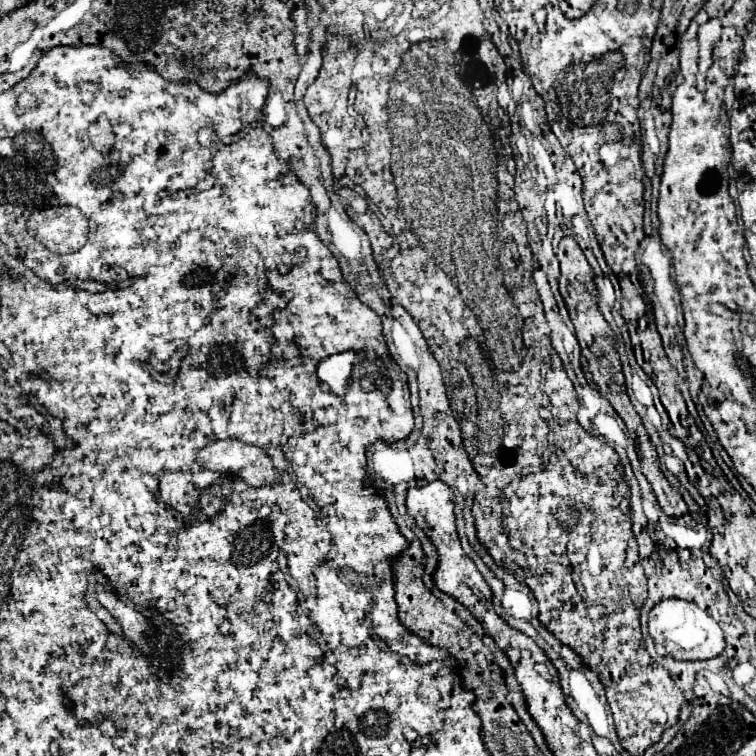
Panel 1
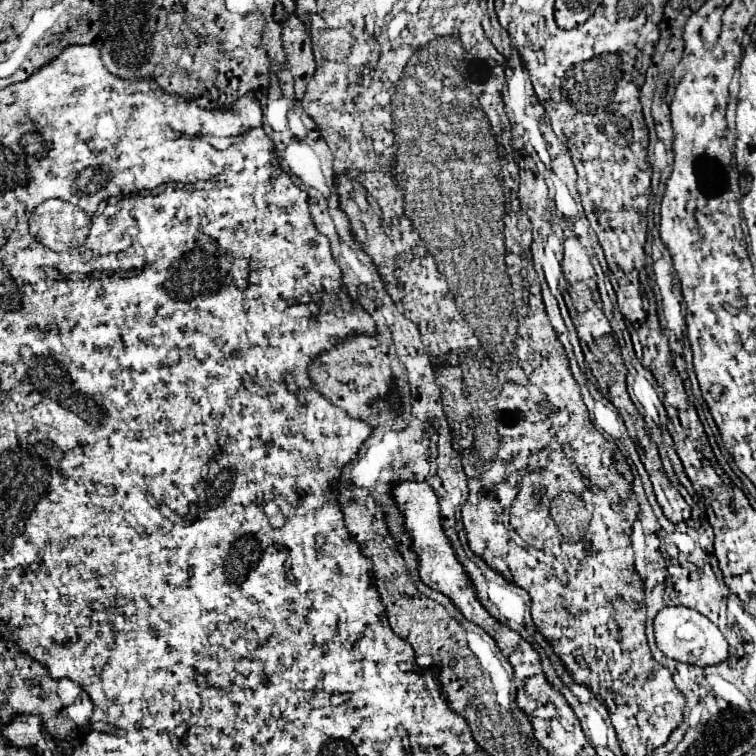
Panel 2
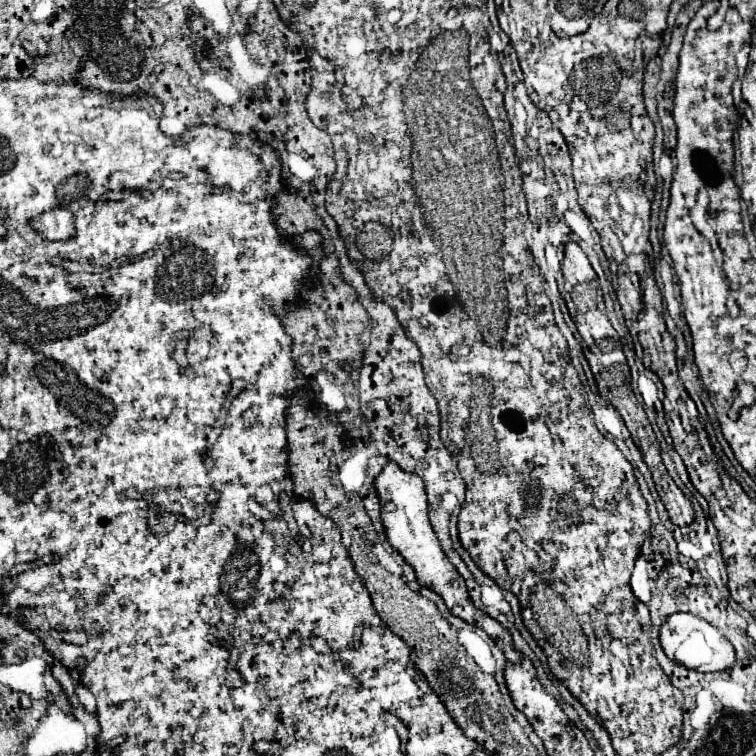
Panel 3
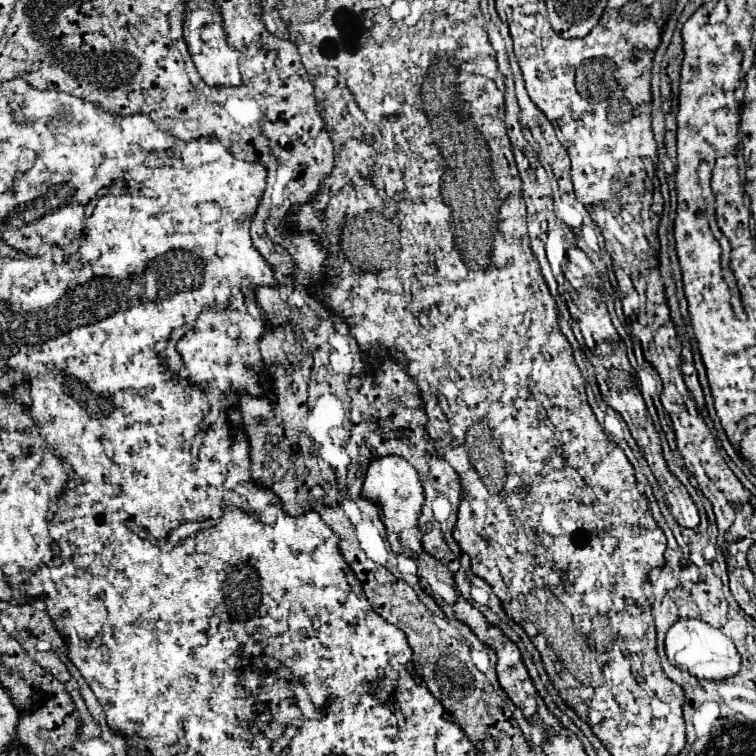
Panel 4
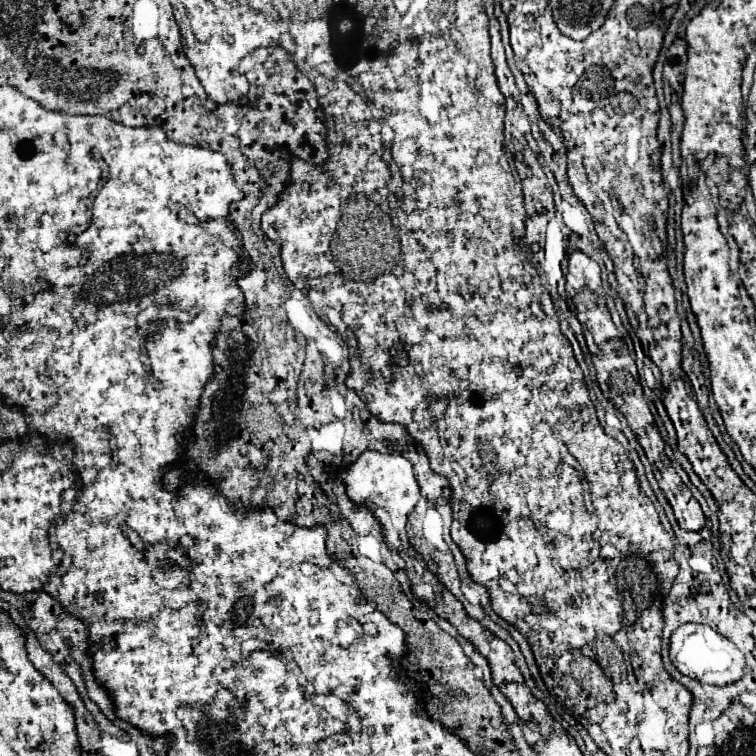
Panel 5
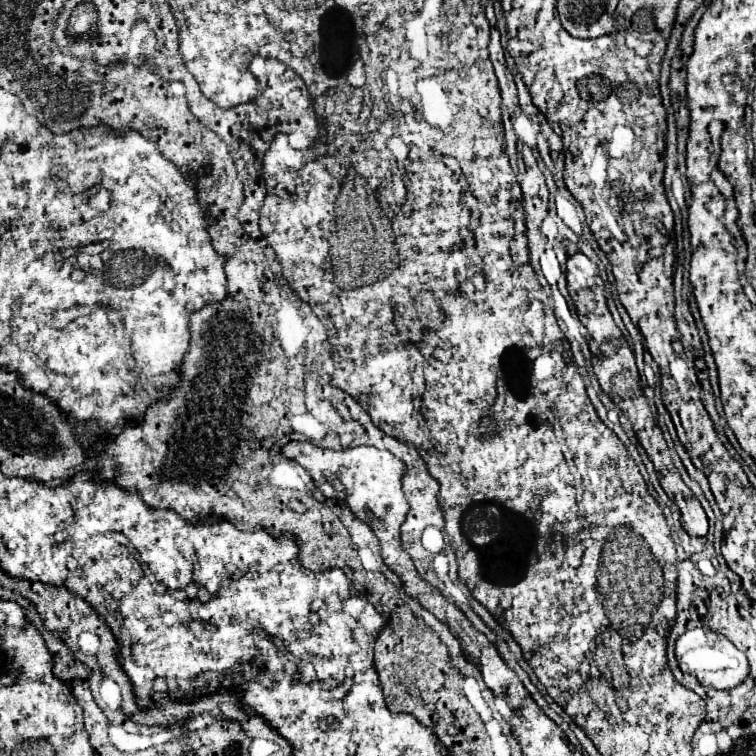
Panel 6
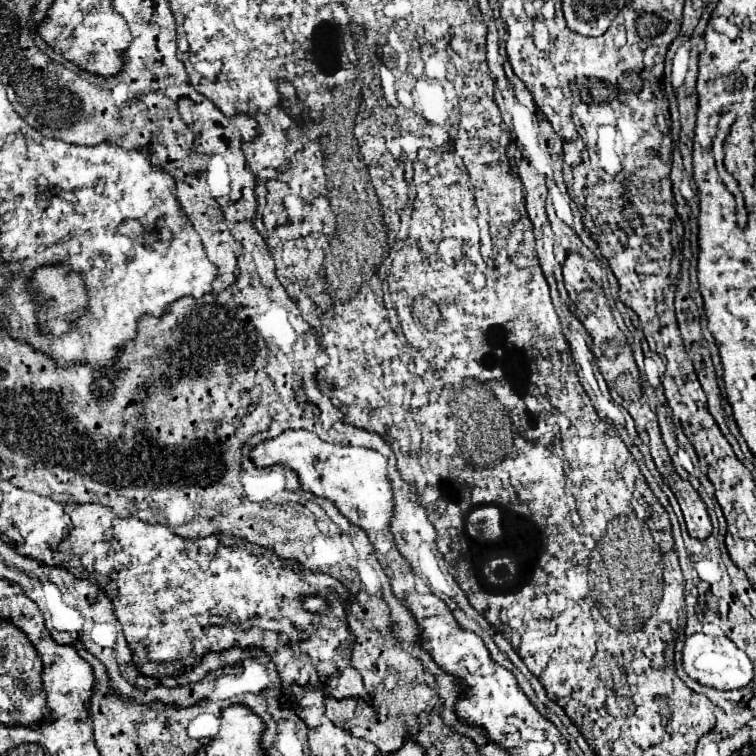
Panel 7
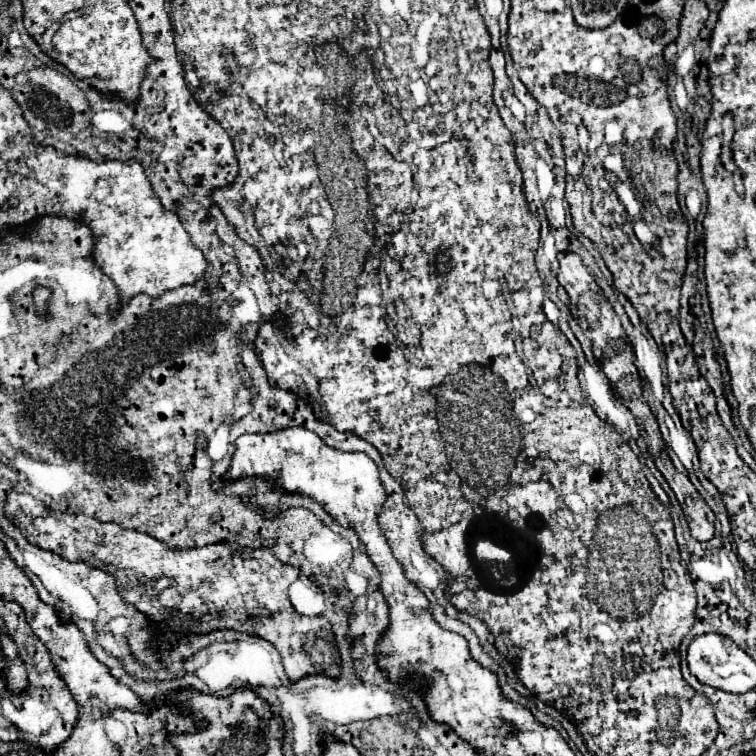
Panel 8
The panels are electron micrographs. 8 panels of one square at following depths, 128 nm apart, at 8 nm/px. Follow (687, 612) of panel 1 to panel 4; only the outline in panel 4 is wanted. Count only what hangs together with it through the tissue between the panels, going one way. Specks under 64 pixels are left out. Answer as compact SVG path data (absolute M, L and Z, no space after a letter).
M678 620L666 634L666 656L676 668L686 670L696 678L724 680L740 672L740 654L734 642L702 620Z

